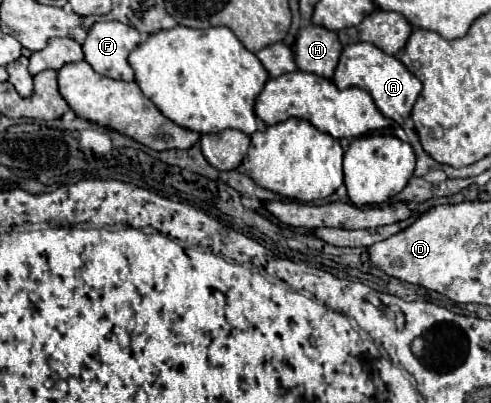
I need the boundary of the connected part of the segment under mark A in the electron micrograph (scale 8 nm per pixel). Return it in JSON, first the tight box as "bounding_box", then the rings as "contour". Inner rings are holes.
{"bounding_box":[333,43,421,123],"contour":[[[355,43],[343,49],[339,65],[333,75],[333,83],[339,89],[359,87],[359,89],[369,91],[379,111],[385,117],[393,119],[395,123],[403,123],[411,115],[411,109],[421,93],[421,81],[413,73],[409,73],[409,69],[399,59],[383,53],[379,47],[371,43]]]}

